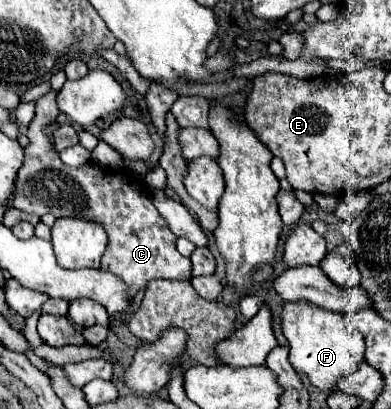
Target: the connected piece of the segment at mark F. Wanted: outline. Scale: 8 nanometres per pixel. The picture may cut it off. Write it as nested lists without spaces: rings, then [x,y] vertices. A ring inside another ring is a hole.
[[[286,301],[282,307],[282,333],[288,339],[288,361],[300,373],[304,371],[312,385],[322,391],[336,389],[336,383],[350,369],[364,361],[364,337],[354,329],[344,313],[318,309],[308,301]]]

